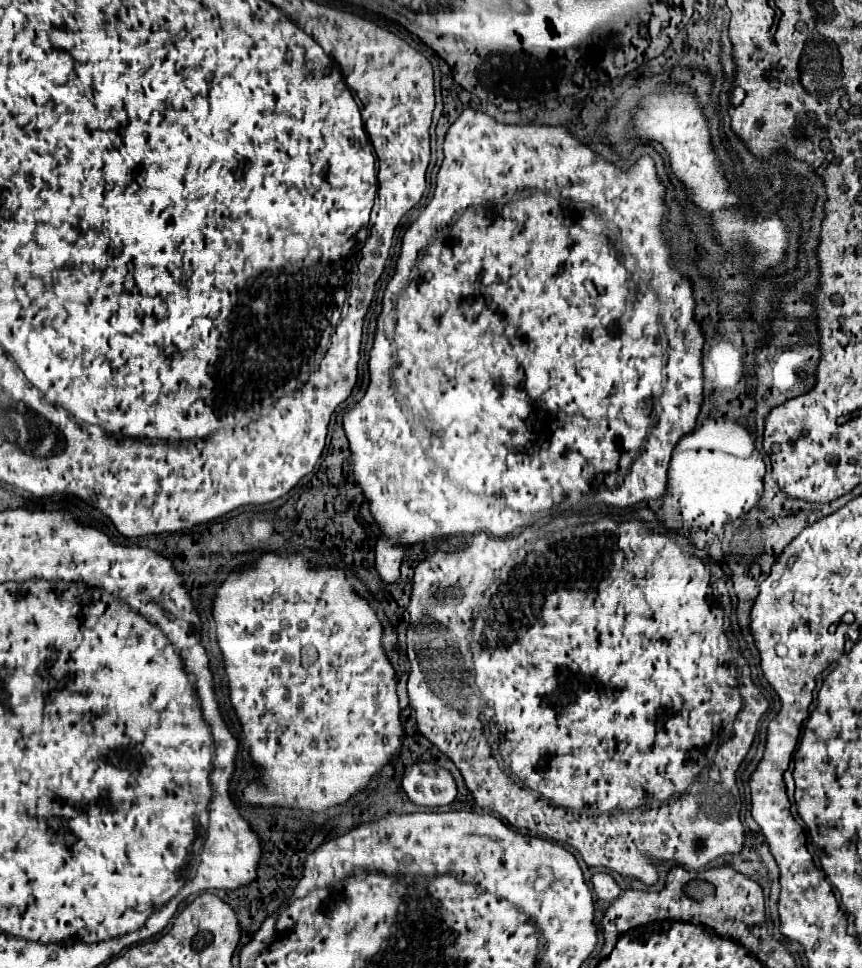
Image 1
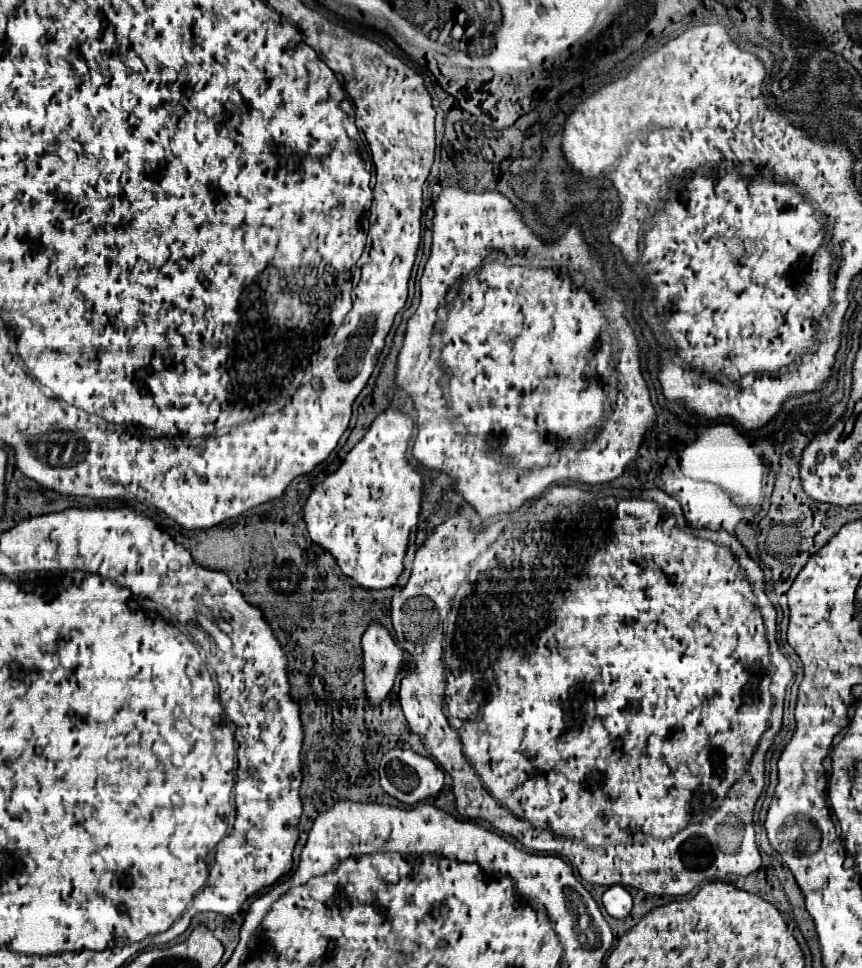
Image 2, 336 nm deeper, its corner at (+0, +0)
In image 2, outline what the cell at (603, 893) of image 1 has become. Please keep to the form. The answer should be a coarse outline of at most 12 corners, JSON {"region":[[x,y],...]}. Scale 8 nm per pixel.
{"region":[[620,885],[602,895],[604,909],[624,919],[632,909],[630,893]]}

